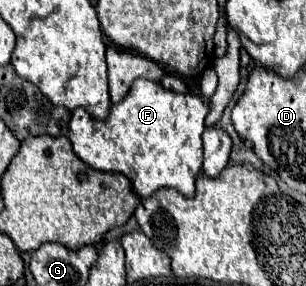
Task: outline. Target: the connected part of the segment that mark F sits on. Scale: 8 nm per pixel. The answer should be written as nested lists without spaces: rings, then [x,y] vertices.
[[[137,78],[131,84],[129,94],[119,102],[113,104],[109,116],[105,120],[91,118],[83,108],[75,108],[69,120],[69,134],[67,138],[73,144],[73,152],[91,168],[101,172],[119,172],[131,180],[133,192],[139,198],[151,196],[155,190],[169,186],[181,192],[183,196],[195,194],[195,176],[201,172],[203,164],[203,142],[201,134],[205,130],[205,116],[209,106],[197,94],[177,94],[159,86],[159,82]]]

